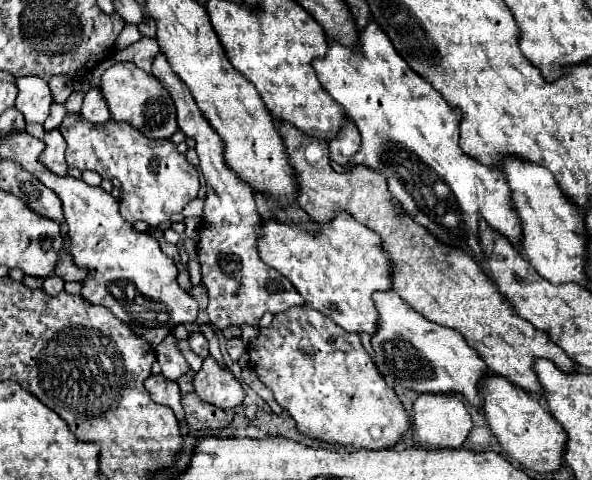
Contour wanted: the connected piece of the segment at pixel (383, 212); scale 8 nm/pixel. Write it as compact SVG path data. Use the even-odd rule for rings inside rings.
M277 121L277 131L285 143L289 163L293 165L297 179L297 203L315 221L329 221L339 209L351 211L351 215L379 233L383 251L391 261L391 283L417 313L423 317L459 331L467 345L473 347L487 367L497 375L507 377L511 383L523 387L529 393L541 393L541 385L531 365L537 357L551 359L561 371L573 371L575 363L551 341L545 331L535 329L529 321L521 319L513 307L503 299L493 281L483 273L479 263L461 249L445 245L435 239L425 227L415 223L409 215L399 211L399 203L391 197L387 181L381 173L365 165L355 165L343 173L331 167L327 143L311 139L303 131L291 127L291 123ZM319 141L323 145L323 157L311 163L305 157L305 149Z

